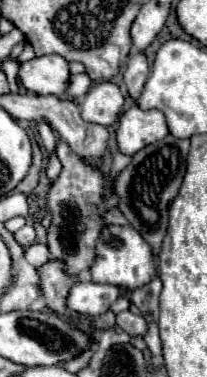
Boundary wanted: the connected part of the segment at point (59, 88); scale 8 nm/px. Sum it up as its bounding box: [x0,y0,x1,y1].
[18,55,70,97]

